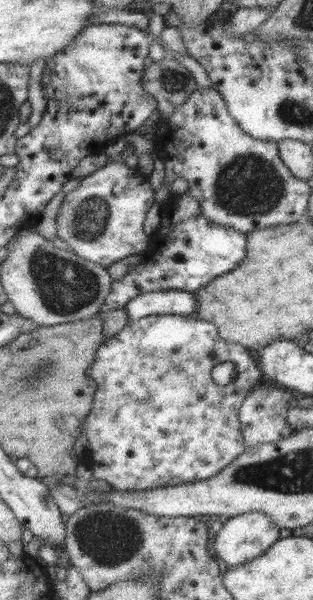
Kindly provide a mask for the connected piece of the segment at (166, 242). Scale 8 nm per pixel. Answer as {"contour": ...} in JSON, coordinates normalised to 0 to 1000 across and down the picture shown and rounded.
{"contour":[[[594,318],[588,323],[543,320],[518,340],[505,380],[495,390],[476,393],[447,437],[374,468],[351,472],[329,512],[387,515],[422,495],[479,485],[623,485],[757,443],[776,432],[783,413],[786,388],[668,370],[642,357],[633,335],[604,328]]]}

